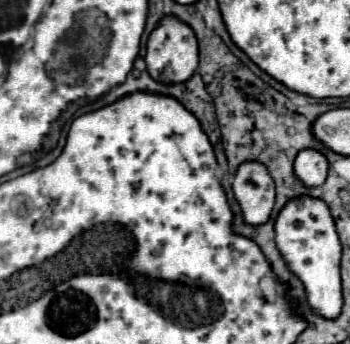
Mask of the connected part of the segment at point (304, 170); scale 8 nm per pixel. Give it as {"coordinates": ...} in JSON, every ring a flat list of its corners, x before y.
{"coordinates":[[302,149,294,161,294,175,308,187,322,185,328,173,328,159,316,149]]}

